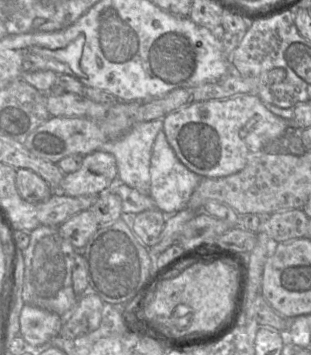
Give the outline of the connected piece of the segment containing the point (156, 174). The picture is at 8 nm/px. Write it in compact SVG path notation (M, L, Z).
M164 130L158 132L150 160L150 193L157 209L174 214L187 208L202 177L189 170L176 156Z

